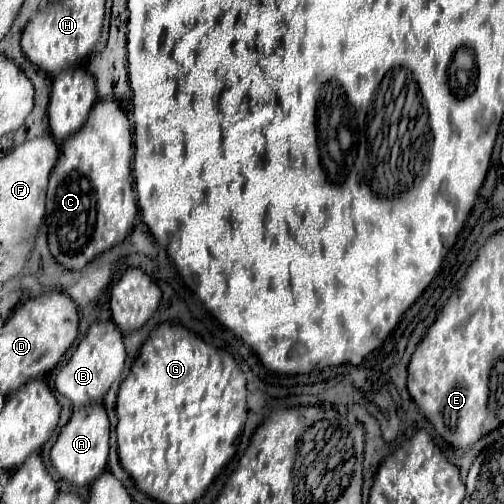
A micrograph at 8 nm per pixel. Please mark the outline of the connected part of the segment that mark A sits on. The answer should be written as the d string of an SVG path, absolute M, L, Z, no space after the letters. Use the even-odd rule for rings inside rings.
M103 403L91 405L91 409L75 409L69 423L63 425L53 449L51 461L63 479L73 485L87 485L107 467L109 453L109 419L103 409Z

